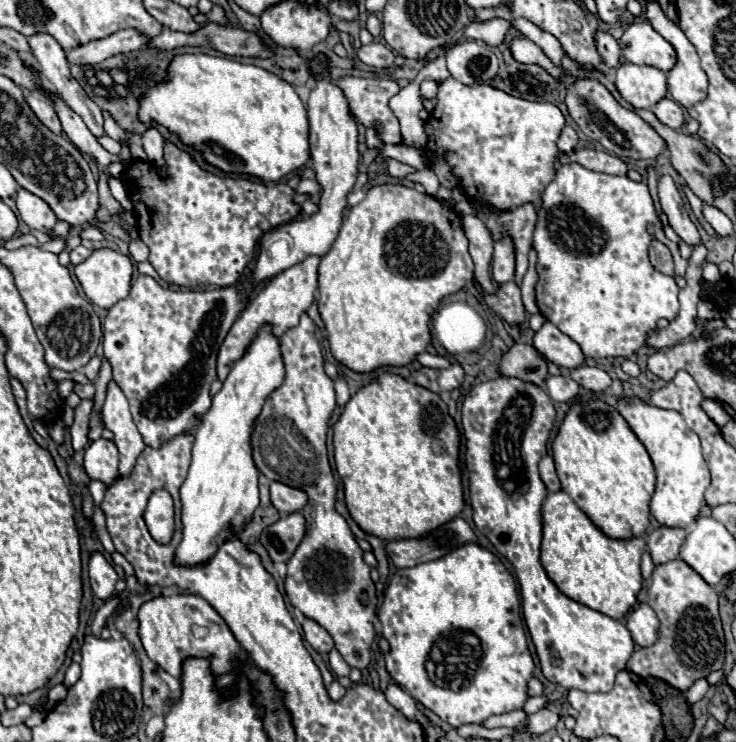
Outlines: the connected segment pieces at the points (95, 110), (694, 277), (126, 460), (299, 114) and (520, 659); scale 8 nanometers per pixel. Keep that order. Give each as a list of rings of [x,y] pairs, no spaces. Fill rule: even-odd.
[[[44,32],[30,36],[28,42],[30,42],[30,46],[32,46],[32,54],[34,54],[36,64],[40,66],[40,74],[44,76],[44,80],[48,82],[48,86],[50,86],[56,94],[60,94],[60,98],[62,98],[76,114],[82,116],[84,124],[90,128],[90,132],[92,132],[94,136],[102,136],[102,134],[104,134],[104,130],[102,130],[102,112],[100,112],[100,108],[86,96],[86,92],[84,92],[84,88],[78,84],[78,80],[74,80],[74,76],[70,76],[70,66],[68,66],[68,62],[66,62],[66,56],[64,56],[62,46],[60,46],[50,34],[44,34]]]
[[[698,244],[692,250],[692,256],[688,258],[688,270],[686,270],[686,288],[680,290],[680,312],[672,324],[664,330],[654,330],[648,336],[648,344],[656,348],[668,348],[684,342],[690,338],[698,326],[696,318],[696,302],[700,296],[700,282],[702,282],[702,266],[706,262],[706,246]]]
[[[110,380],[106,388],[102,418],[104,426],[114,432],[114,442],[120,452],[120,474],[126,476],[134,468],[134,462],[146,444],[132,420],[132,414],[128,410],[128,400],[114,380]]]
[[[203,53],[176,56],[168,68],[168,82],[160,82],[144,94],[138,116],[142,122],[160,122],[170,132],[178,134],[184,144],[198,148],[204,158],[222,172],[252,174],[262,180],[278,182],[286,174],[306,166],[310,160],[308,116],[296,90],[264,68],[242,64],[227,56]]]
[[[466,544],[440,560],[398,570],[388,582],[378,618],[382,622],[382,636],[390,642],[390,652],[386,654],[390,678],[450,726],[480,724],[492,714],[522,708],[530,698],[528,680],[534,672],[534,660],[520,616],[516,582],[500,558],[486,548]]]

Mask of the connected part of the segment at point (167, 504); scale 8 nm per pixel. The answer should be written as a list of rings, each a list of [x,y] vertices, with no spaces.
[[[154,490],[150,494],[148,506],[144,510],[144,522],[148,526],[150,536],[158,544],[168,544],[174,534],[174,512],[172,512],[172,496],[166,490]]]

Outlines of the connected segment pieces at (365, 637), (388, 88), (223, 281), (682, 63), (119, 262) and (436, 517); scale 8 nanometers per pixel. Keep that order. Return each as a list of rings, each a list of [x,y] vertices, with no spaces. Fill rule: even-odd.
[[[302,314],[300,324],[282,334],[280,346],[286,378],[282,386],[268,396],[262,414],[254,424],[252,448],[254,462],[266,478],[302,488],[308,494],[308,504],[302,512],[306,518],[306,534],[288,560],[288,576],[284,580],[286,598],[306,618],[316,620],[332,634],[336,650],[352,668],[364,670],[370,664],[370,646],[376,636],[376,594],[374,582],[370,580],[370,566],[362,558],[364,550],[358,546],[346,520],[334,508],[336,482],[326,454],[328,422],[336,408],[334,382],[324,372],[316,326],[308,314]],[[362,594],[368,594],[368,604],[360,600]],[[356,650],[360,652],[360,658],[356,658]]]
[[[346,76],[342,80],[336,82],[348,102],[350,102],[350,110],[354,114],[354,118],[364,124],[366,128],[376,128],[380,132],[380,138],[386,142],[386,144],[400,144],[402,136],[400,136],[400,122],[398,118],[394,116],[394,112],[390,110],[388,106],[388,100],[400,92],[400,86],[396,80],[390,80],[390,78],[356,78],[356,76]]]
[[[164,142],[164,162],[166,176],[162,174],[162,168],[154,166],[152,162],[130,160],[122,180],[126,180],[130,186],[130,200],[138,218],[138,234],[150,250],[148,262],[154,266],[158,276],[170,284],[184,288],[234,286],[248,264],[254,260],[260,236],[270,228],[286,224],[302,214],[302,206],[292,200],[296,192],[286,182],[266,186],[248,178],[236,180],[230,176],[210,174],[200,168],[188,152],[180,150],[172,142]]]
[[[648,2],[648,6],[646,6],[646,16],[648,16],[650,24],[654,26],[654,30],[656,30],[658,34],[662,34],[662,36],[676,48],[676,52],[678,52],[678,62],[676,62],[676,66],[668,72],[668,90],[670,90],[672,98],[678,100],[678,104],[682,104],[684,108],[690,108],[690,106],[702,102],[702,100],[706,98],[708,80],[706,80],[706,72],[704,72],[702,66],[700,66],[700,58],[698,58],[698,54],[696,54],[696,48],[694,48],[692,42],[684,36],[684,32],[660,10],[658,2]]]
[[[110,248],[92,250],[82,264],[74,266],[84,294],[100,308],[112,308],[128,296],[132,270],[130,258]]]
[[[386,372],[368,386],[362,386],[334,424],[334,460],[344,482],[348,512],[366,534],[382,540],[426,536],[426,532],[432,532],[462,512],[464,490],[458,456],[460,432],[448,414],[446,402],[438,394],[396,374]]]

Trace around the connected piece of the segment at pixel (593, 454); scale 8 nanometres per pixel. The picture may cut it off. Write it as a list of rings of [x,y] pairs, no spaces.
[[[600,400],[590,402],[574,402],[552,442],[552,458],[556,462],[556,472],[562,482],[562,490],[578,504],[580,510],[586,512],[586,516],[608,536],[618,540],[628,540],[634,536],[642,536],[650,524],[650,498],[654,494],[656,474],[652,460],[642,446],[642,442],[636,438],[636,434],[630,430],[626,420],[618,414],[616,408],[608,406]]]

